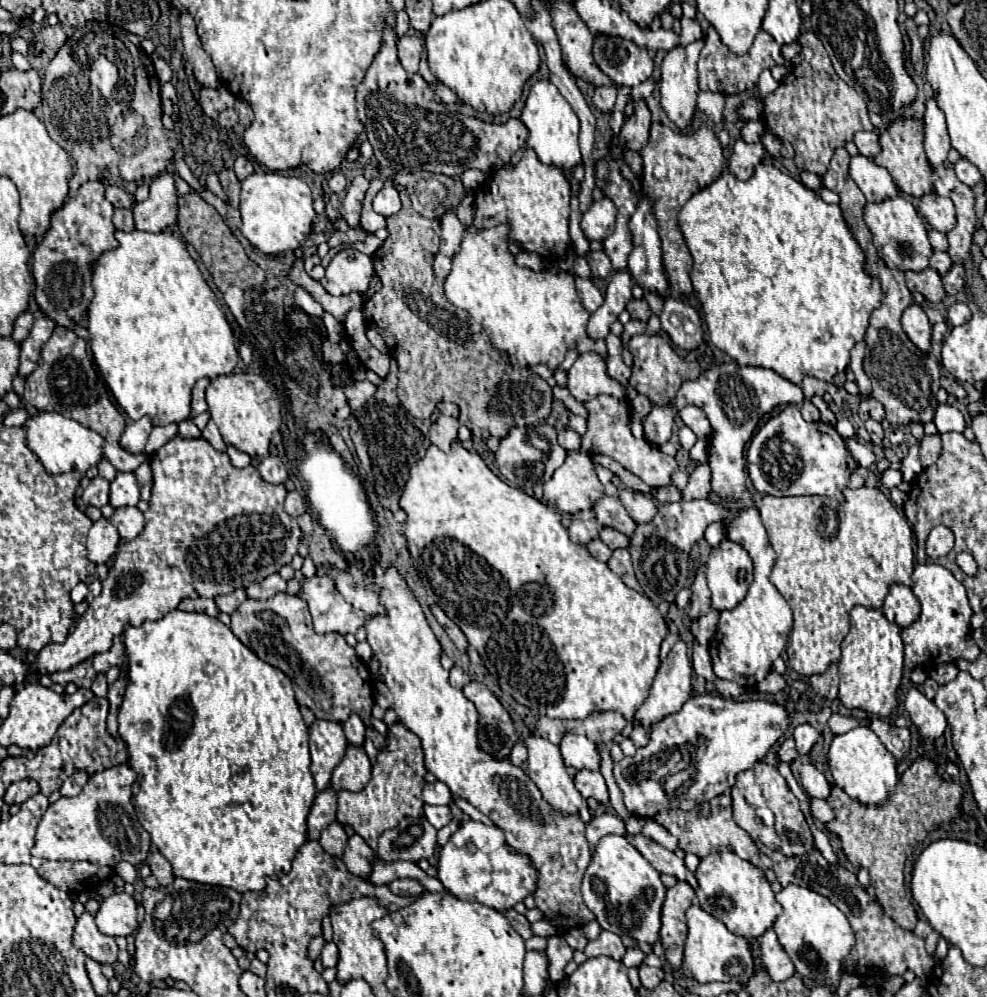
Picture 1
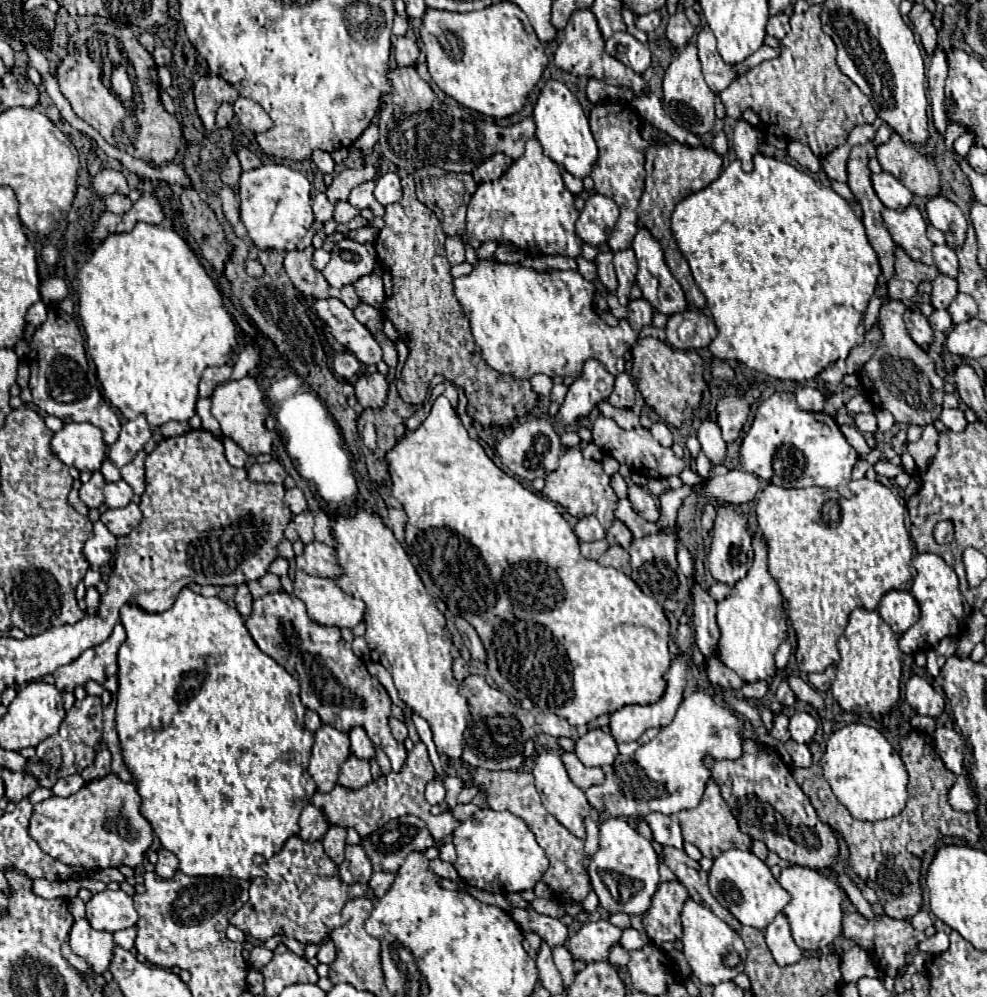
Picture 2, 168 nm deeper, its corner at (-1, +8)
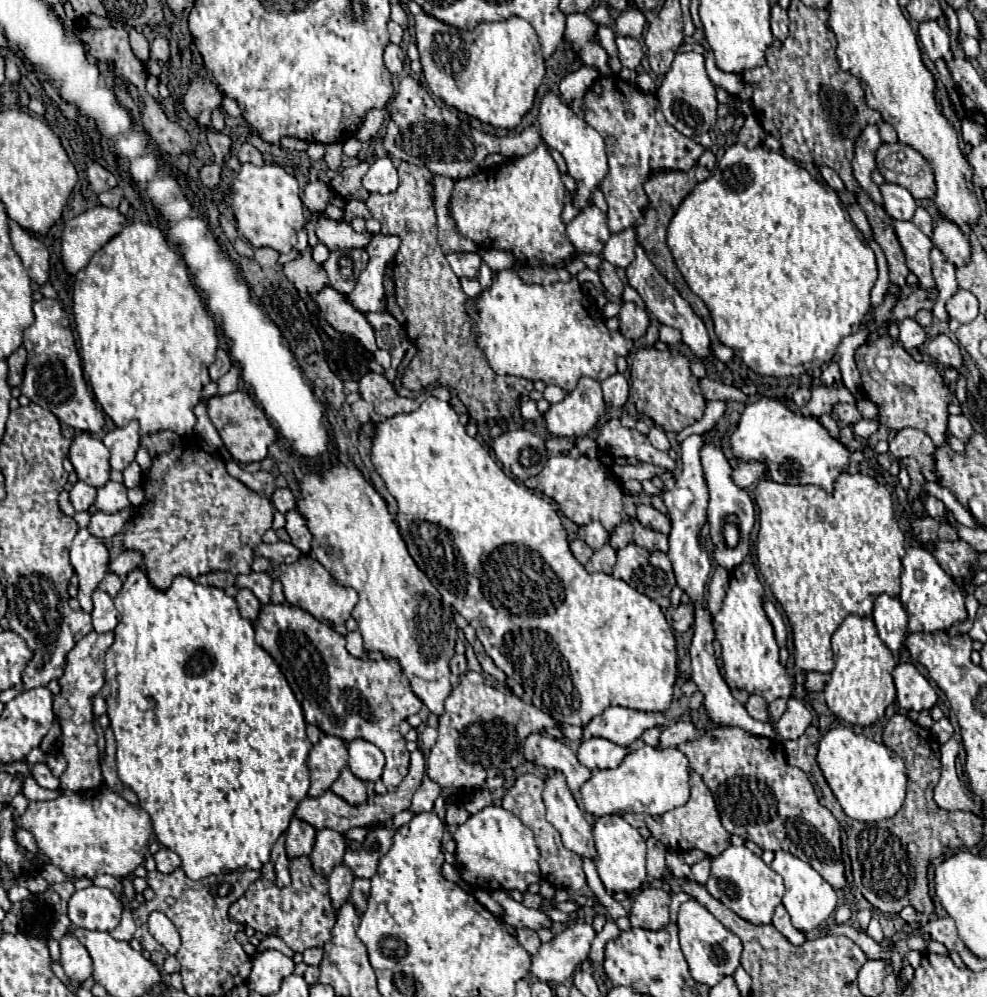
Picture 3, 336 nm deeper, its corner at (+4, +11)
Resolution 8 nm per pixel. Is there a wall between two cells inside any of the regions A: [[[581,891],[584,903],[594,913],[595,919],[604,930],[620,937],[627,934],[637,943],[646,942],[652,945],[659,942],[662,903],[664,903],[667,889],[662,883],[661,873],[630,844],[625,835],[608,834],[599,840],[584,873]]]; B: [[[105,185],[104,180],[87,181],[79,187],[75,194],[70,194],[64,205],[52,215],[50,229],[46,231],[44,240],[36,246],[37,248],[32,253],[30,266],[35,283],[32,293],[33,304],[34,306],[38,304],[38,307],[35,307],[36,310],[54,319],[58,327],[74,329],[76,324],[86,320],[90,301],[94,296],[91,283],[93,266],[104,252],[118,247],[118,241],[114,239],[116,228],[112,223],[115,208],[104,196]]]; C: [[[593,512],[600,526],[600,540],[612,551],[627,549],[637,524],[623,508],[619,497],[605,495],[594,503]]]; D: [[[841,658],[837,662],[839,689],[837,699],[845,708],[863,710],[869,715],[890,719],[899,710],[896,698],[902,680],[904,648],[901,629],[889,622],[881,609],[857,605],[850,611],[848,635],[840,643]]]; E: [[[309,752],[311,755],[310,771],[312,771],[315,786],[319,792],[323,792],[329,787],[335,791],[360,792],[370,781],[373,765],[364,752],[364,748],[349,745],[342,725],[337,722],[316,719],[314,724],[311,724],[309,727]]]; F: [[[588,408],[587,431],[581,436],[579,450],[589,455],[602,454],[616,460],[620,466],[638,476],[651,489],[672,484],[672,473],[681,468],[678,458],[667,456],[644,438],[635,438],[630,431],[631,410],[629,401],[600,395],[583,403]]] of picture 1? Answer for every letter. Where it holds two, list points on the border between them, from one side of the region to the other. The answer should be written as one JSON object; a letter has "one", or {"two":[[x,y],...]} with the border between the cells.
{"A":"one","B":"one","C":{"two":[[600,527],[613,527],[629,538]]},"D":"one","E":{"two":[[349,745],[331,772],[331,786]]},"F":"one"}

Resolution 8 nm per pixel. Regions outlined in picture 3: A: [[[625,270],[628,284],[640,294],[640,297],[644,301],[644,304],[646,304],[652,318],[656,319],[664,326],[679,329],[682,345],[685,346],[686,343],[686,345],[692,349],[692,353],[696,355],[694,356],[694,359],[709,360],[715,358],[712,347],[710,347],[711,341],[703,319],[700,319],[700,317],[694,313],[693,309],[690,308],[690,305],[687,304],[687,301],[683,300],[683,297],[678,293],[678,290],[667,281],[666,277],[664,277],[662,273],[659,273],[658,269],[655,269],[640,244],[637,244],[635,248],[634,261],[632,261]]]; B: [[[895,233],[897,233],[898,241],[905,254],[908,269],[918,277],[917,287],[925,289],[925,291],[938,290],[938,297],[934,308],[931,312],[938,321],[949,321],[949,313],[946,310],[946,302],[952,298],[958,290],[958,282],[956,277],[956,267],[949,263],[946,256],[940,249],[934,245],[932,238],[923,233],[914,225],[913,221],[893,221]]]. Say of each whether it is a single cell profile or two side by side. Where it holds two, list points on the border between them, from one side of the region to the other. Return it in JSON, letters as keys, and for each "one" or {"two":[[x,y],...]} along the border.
{"A":"one","B":{"two":[[934,245],[930,249],[929,258],[930,269],[935,283],[934,286],[937,289]]}}

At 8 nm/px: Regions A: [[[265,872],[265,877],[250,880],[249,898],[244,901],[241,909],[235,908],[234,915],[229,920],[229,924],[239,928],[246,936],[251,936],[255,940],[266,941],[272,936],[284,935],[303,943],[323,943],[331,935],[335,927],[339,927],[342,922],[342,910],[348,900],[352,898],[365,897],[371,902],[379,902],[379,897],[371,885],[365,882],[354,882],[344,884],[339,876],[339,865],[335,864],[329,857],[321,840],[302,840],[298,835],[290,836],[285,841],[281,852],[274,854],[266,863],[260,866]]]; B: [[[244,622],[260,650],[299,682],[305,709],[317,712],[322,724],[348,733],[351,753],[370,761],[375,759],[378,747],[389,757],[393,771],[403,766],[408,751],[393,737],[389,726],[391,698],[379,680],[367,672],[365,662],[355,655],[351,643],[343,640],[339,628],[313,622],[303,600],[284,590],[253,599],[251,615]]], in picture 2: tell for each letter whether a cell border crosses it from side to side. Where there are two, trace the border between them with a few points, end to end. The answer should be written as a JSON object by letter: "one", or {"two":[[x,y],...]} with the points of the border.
{"A":"one","B":{"two":[[347,732],[355,725],[359,725],[375,747]]}}

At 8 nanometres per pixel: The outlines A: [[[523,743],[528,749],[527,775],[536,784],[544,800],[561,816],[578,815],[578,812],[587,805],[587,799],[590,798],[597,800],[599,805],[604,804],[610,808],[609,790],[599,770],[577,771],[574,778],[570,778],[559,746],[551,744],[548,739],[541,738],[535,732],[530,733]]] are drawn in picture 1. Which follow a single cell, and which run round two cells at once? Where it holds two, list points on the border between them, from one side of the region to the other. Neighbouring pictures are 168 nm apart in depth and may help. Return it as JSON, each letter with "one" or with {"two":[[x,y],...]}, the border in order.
{"A":{"two":[[573,778],[573,786],[586,799]]}}

